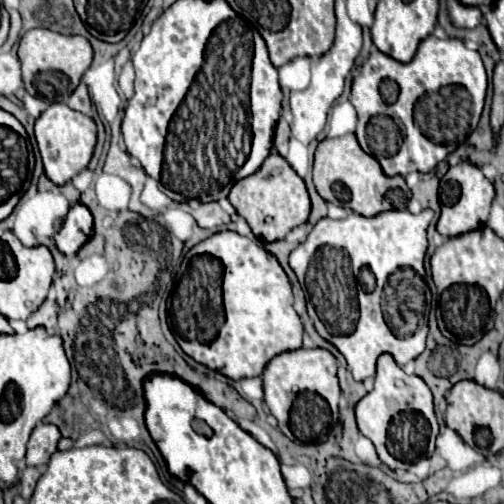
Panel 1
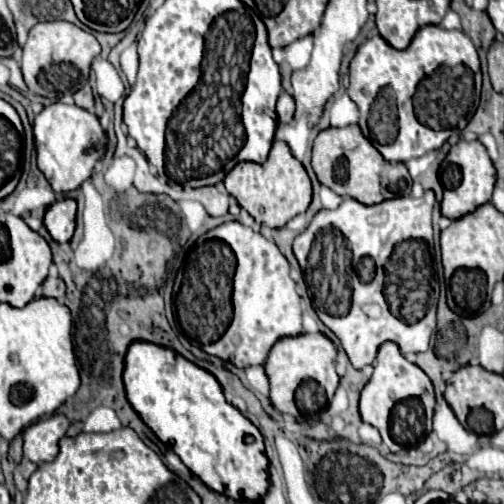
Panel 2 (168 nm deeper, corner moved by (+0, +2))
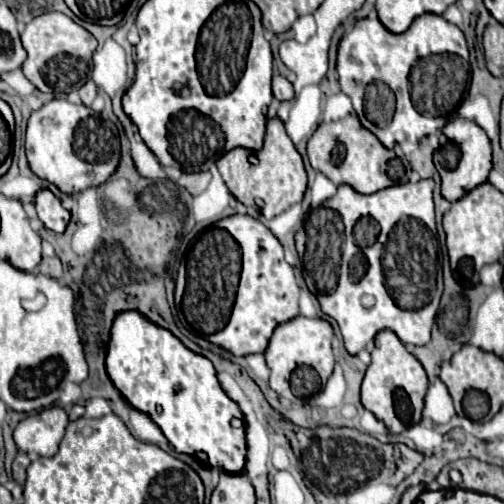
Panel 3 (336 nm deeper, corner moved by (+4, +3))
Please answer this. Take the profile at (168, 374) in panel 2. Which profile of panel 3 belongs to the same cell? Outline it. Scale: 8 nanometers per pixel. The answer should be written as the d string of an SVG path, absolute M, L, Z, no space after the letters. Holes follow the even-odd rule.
M130 310L116 316L106 370L126 402L150 416L176 452L202 458L208 468L222 468L228 474L244 472L248 448L244 414L220 388L208 358L190 352L172 332Z

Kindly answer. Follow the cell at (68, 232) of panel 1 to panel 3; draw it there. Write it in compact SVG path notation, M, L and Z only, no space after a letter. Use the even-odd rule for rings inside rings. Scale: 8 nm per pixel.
M40 190L36 194L36 212L44 226L56 234L62 234L70 222L70 212L62 208L60 200L50 190Z

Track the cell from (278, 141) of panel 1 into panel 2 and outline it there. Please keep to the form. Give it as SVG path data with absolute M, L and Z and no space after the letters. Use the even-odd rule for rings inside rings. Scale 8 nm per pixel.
M282 93L278 99L278 113L282 121L290 121L294 113L294 99L288 93Z

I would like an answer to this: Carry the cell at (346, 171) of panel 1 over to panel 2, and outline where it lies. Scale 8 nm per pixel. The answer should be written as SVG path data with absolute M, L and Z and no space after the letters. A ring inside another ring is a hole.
M358 125L346 129L324 129L318 133L312 149L312 167L322 185L336 191L340 197L352 197L364 205L382 203L384 199L410 195L412 179L404 163L388 163L368 139L364 139Z

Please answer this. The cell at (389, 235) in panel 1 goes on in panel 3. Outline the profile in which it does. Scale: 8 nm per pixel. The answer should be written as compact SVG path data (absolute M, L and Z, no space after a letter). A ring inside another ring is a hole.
M420 180L416 184L400 184L364 196L356 194L356 190L352 190L350 186L338 186L338 194L334 198L308 212L304 226L296 234L296 252L302 260L306 286L316 294L322 312L338 322L344 346L352 356L368 348L374 336L382 330L392 330L404 344L414 346L424 346L431 339L432 324L444 290L442 265L441 262L438 263L436 254L438 238L432 188L434 180ZM362 216L372 216L380 224L376 242L366 248L360 248L352 236L354 224ZM424 228L434 228L434 236ZM384 278L402 282L388 286L384 284ZM364 294L372 294L376 298L376 304L372 308L364 308Z

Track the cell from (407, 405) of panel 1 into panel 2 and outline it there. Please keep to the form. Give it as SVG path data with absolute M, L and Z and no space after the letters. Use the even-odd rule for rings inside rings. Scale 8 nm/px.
M386 341L378 349L376 367L362 389L360 397L360 415L362 421L374 425L384 445L398 453L402 447L418 445L432 431L432 413L434 413L434 387L428 375L414 363L410 363L398 349L396 343Z

